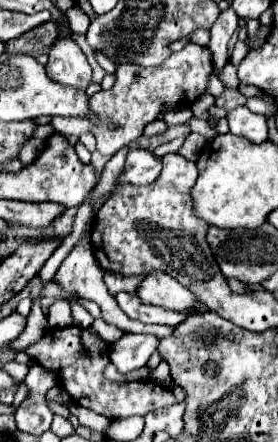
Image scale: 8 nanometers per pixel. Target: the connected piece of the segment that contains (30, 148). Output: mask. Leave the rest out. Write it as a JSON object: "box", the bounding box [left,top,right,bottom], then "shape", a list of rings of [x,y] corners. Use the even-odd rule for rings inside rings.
{"box":[19,138,43,166],"shape":[[[31,138],[31,140],[25,144],[25,148],[21,150],[19,160],[21,160],[25,166],[29,166],[29,164],[33,162],[33,158],[39,156],[41,150],[43,150],[43,140],[39,140],[39,138]]]}

